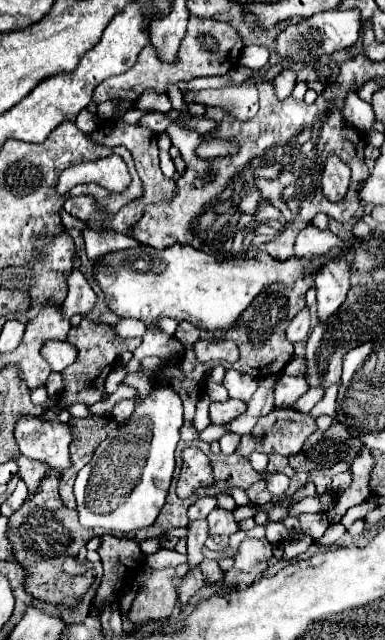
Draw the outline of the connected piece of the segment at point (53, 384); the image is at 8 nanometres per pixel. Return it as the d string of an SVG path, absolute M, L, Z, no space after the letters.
M51 372L46 382L46 388L48 396L56 396L59 394L63 388L62 375L60 373Z

